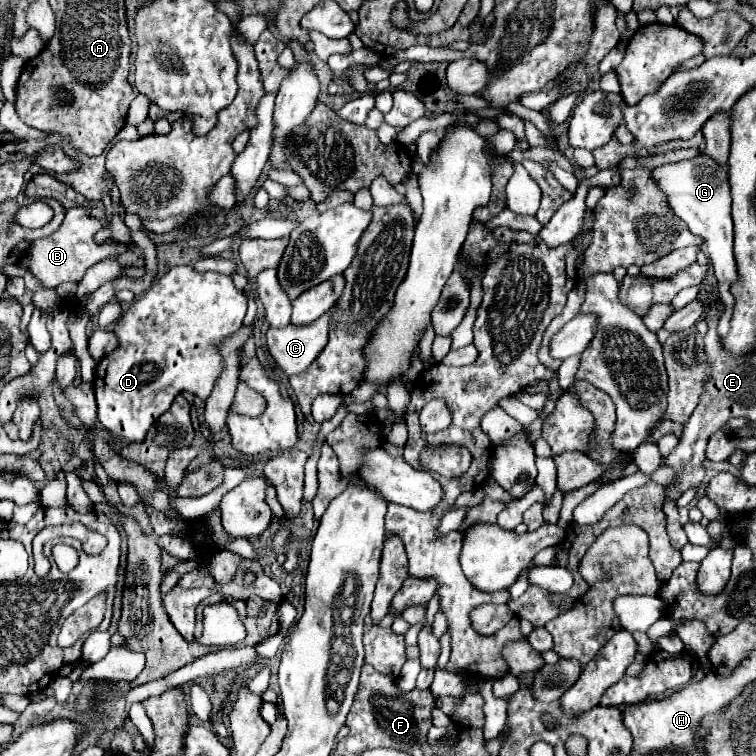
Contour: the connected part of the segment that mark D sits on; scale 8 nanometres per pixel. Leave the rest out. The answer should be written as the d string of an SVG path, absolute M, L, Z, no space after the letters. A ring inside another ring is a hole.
M176 266L172 268L166 276L162 276L144 296L140 296L124 314L118 322L114 322L112 326L112 332L116 334L118 338L118 346L112 354L104 356L98 366L96 366L96 374L94 374L94 392L96 392L96 400L98 400L98 422L110 430L112 434L118 434L130 442L140 442L144 440L148 428L156 422L158 416L162 416L174 402L174 396L180 394L180 392L192 392L194 396L198 398L208 398L208 394L212 392L214 384L216 384L216 376L220 376L220 368L224 368L224 356L220 356L220 344L226 340L226 336L232 336L240 330L242 326L242 320L244 320L244 314L246 314L246 296L236 290L236 286L232 284L232 278L230 276L224 276L224 274L218 274L218 272L194 272L190 266Z

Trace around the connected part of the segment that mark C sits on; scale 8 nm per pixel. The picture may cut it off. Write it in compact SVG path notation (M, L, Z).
M328 310L308 326L296 328L294 324L288 324L288 328L270 328L266 332L268 352L286 376L304 372L316 360L324 344L328 344L330 320L332 316Z

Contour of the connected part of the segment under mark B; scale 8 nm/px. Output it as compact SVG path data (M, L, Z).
M76 206L76 208L68 210L64 222L60 224L60 228L56 232L31 244L27 251L29 270L46 288L56 288L58 284L64 284L64 282L80 282L84 272L90 266L94 266L96 262L112 258L112 256L120 256L126 252L126 246L118 244L118 242L104 240L102 244L96 244L94 234L98 230L102 230L102 222L98 218L88 216L84 208Z

